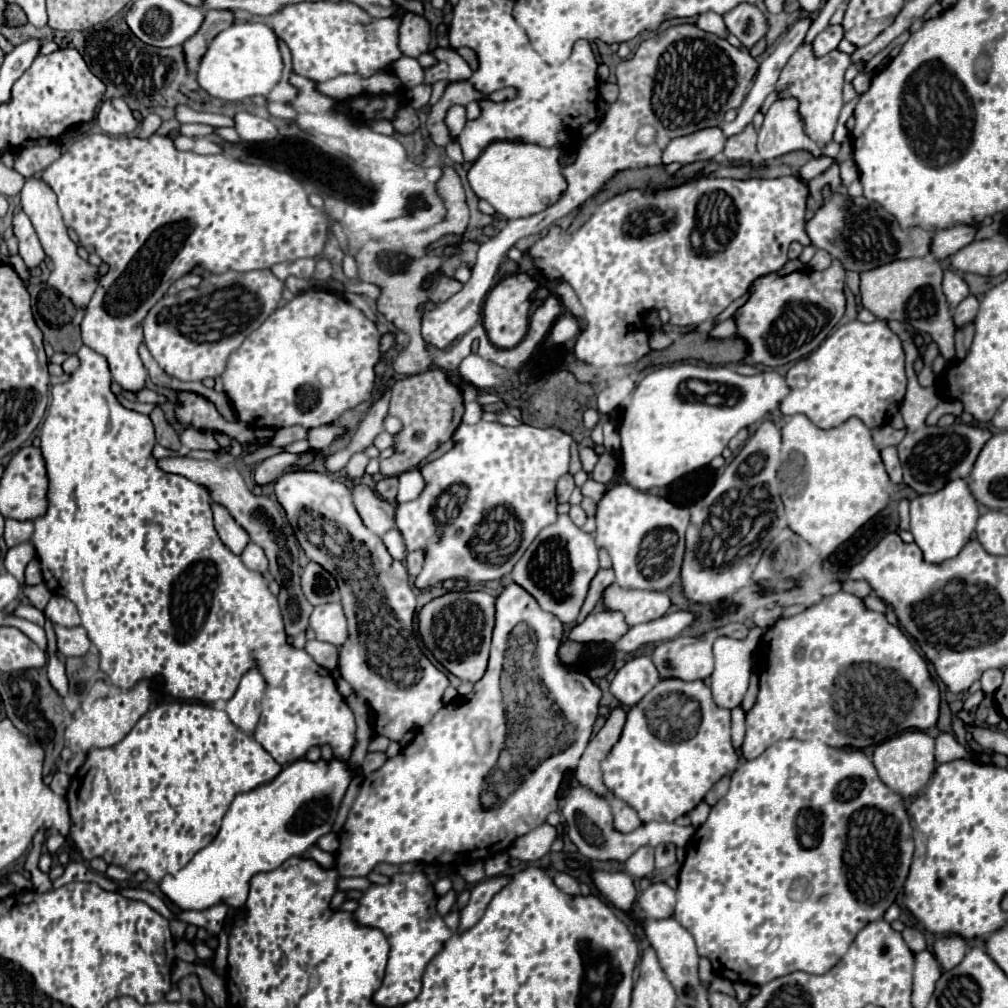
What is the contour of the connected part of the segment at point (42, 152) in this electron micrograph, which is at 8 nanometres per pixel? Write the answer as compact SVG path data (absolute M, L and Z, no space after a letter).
M56 143L34 145L28 149L22 149L14 155L14 171L18 171L24 177L32 177L32 175L38 175L40 171L44 171L58 157L60 157L60 147Z

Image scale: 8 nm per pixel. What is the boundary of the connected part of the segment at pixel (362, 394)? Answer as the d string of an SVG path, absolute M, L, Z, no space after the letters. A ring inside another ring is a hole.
M310 289L296 295L282 309L276 309L250 337L246 337L246 341L230 355L222 381L238 419L250 427L280 429L288 425L302 425L312 429L334 423L344 411L370 399L376 383L374 367L378 359L380 339L376 325L344 297ZM320 371L332 373L332 387L322 387L318 377Z

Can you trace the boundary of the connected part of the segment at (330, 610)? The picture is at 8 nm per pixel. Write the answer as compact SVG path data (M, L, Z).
M340 603L316 605L312 615L310 615L308 627L316 633L318 641L326 641L326 643L332 643L336 647L340 647L348 637L346 617L344 617Z

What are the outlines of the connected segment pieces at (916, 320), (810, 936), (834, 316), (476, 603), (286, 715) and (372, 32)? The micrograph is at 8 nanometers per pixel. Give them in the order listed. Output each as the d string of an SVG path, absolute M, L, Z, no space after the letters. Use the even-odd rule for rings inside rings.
M898 259L876 269L860 273L860 297L862 307L872 311L878 319L884 321L900 321L910 323L920 333L930 333L932 339L938 343L940 353L948 363L956 359L954 355L954 321L950 317L950 309L946 305L946 297L942 297L942 267L932 259Z
M800 739L778 741L776 745L766 749L760 757L736 767L736 771L732 773L732 783L728 793L712 807L706 823L700 825L694 837L688 841L686 859L678 873L678 887L676 887L678 903L674 909L674 919L682 927L686 927L688 933L694 937L698 955L706 957L712 963L714 973L732 983L764 985L776 977L784 977L794 971L822 975L830 971L842 959L842 955L848 951L850 943L854 941L856 933L864 925L882 919L886 909L896 901L896 895L900 893L908 877L912 853L914 853L912 825L904 809L904 799L898 793L890 791L880 781L878 771L874 769L874 763L862 751L836 749L818 741L814 743L800 741ZM844 855L848 855L848 873L844 871Z
M838 259L824 271L796 271L786 277L770 273L752 285L752 297L738 309L738 333L750 341L750 359L760 365L780 367L806 357L816 349L844 315L844 277L846 271Z
M452 591L430 601L418 613L418 631L426 647L452 675L460 677L462 681L476 683L482 679L486 671L496 613L494 601L496 599L486 591L472 591L472 593Z
M86 345L78 351L78 357L80 357L80 367L72 373L72 379L68 383L58 383L52 387L52 405L48 407L46 419L40 429L40 441L42 441L40 449L42 449L44 461L46 461L44 465L46 465L46 475L48 475L48 493L46 493L48 509L44 515L40 515L34 521L36 531L34 531L32 543L34 543L34 547L38 547L38 561L40 561L40 567L44 573L44 583L50 589L50 593L58 593L66 599L70 599L78 607L78 613L82 617L82 627L88 631L88 639L92 641L92 645L96 645L100 651L100 671L104 671L110 677L110 681L120 689L132 689L140 681L152 681L152 689L158 691L160 681L156 681L156 679L164 679L162 691L158 691L158 693L166 693L170 697L184 699L184 701L214 703L218 699L230 699L236 693L240 677L246 671L250 671L252 667L258 667L258 671L266 679L266 691L262 697L262 717L260 717L260 723L256 729L256 741L280 765L288 765L298 759L304 759L310 747L324 747L324 745L332 747L336 759L348 761L352 747L356 743L356 737L354 737L356 723L354 723L354 715L352 715L350 707L346 705L344 697L336 689L336 683L334 683L330 671L326 671L326 669L322 671L322 667L316 665L314 659L304 649L296 649L294 645L288 643L280 605L278 605L276 595L272 595L268 589L268 579L262 573L250 571L242 563L242 559L238 555L234 555L220 541L220 537L214 529L214 523L212 523L208 491L202 489L200 485L188 481L186 477L162 473L162 469L158 469L158 465L154 465L156 459L152 457L152 447L154 447L156 439L154 439L152 421L148 415L124 409L116 401L114 393L110 391L112 377L110 377L110 367L106 365L106 359L98 353L94 353L92 349L86 349Z
M304 1L282 7L272 15L274 33L292 53L292 73L314 83L324 83L342 73L372 77L390 71L392 63L402 57L398 47L400 17L376 19L350 1Z

